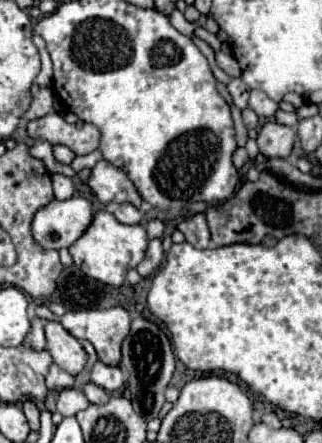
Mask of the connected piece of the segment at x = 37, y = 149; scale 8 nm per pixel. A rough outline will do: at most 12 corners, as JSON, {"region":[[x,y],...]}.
{"region":[[35,143],[31,155],[43,159],[51,173],[73,177],[71,165],[57,163],[51,143]]}

